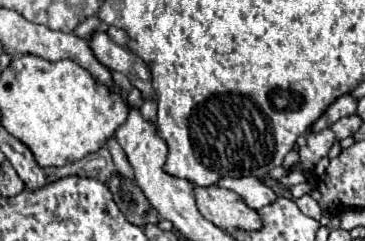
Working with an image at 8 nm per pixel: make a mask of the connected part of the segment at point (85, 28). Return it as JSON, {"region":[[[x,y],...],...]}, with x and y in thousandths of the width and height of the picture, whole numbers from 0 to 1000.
{"region":[[[255,66],[255,75],[227,83],[227,91],[200,124],[200,141],[205,141],[205,149],[216,149],[216,158],[238,158],[249,133],[260,133],[260,124],[266,124],[266,108],[271,108],[271,75],[266,75],[266,66]]]}

